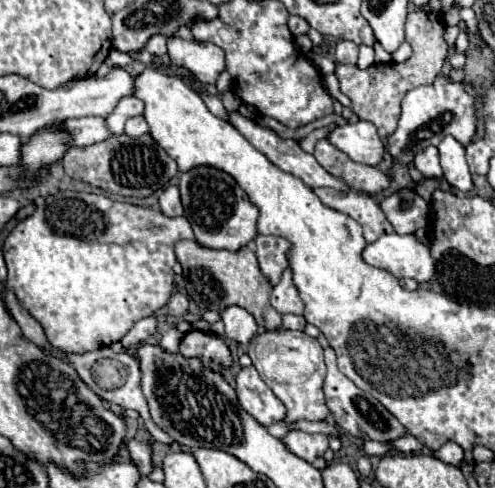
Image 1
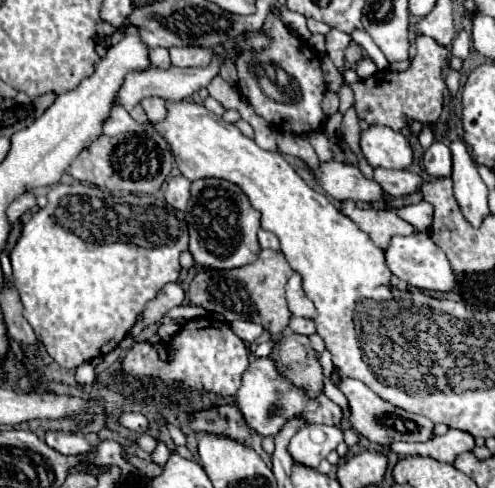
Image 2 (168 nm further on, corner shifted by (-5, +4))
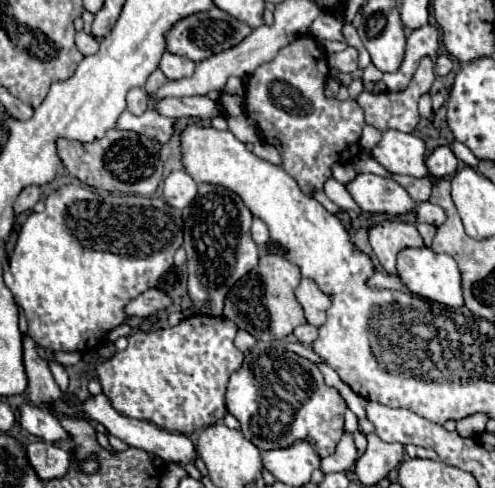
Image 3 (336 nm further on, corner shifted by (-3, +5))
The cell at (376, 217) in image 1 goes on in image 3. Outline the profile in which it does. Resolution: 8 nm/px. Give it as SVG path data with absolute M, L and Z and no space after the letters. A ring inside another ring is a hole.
M382 221L368 229L370 245L388 273L396 273L396 253L404 247L420 247L424 245L416 225L404 221Z

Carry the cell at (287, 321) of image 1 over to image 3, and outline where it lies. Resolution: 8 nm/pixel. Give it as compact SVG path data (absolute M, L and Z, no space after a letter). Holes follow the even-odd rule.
M308 323L298 325L298 327L294 329L296 339L298 339L300 343L304 343L304 345L310 345L310 343L316 339L316 333L318 333L318 329L316 329L314 325L308 325Z

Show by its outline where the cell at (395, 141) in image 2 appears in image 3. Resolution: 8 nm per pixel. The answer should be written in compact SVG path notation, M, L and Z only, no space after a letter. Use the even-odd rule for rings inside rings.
M388 129L382 139L372 147L372 157L390 173L426 177L428 169L424 165L426 145L412 133L402 133Z

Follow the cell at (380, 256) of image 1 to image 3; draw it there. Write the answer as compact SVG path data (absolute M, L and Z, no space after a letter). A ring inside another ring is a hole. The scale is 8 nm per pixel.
M406 247L398 253L398 261L396 261L396 269L398 275L402 279L402 283L416 295L430 299L430 301L438 301L446 307L458 309L464 305L462 299L462 287L460 287L460 271L458 265L452 257L448 257L446 253L434 253L430 247Z

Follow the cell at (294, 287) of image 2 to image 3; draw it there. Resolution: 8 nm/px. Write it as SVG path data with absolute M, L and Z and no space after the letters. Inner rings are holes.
M302 279L300 285L296 287L294 291L298 303L302 305L304 309L304 315L306 315L306 321L314 327L320 327L324 321L326 321L326 309L330 305L330 299L328 295L324 295L314 281L308 281L308 279Z

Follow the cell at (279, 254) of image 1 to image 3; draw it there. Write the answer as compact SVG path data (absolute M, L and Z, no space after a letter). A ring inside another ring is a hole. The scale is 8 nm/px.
M254 219L254 223L252 223L252 239L256 241L256 245L266 245L270 239L268 227L260 219Z

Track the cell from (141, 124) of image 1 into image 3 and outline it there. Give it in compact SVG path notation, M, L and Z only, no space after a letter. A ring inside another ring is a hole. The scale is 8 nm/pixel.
M130 89L126 101L128 101L128 111L134 115L140 115L148 109L148 97L144 89Z

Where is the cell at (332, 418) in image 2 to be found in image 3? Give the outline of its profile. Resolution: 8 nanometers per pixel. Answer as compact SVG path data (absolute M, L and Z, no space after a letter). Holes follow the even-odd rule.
M258 343L254 349L258 351L248 351L242 367L232 373L226 391L226 409L240 421L242 435L260 451L288 447L292 441L308 437L316 441L320 457L330 455L344 433L344 399L324 383L312 361L266 343Z

